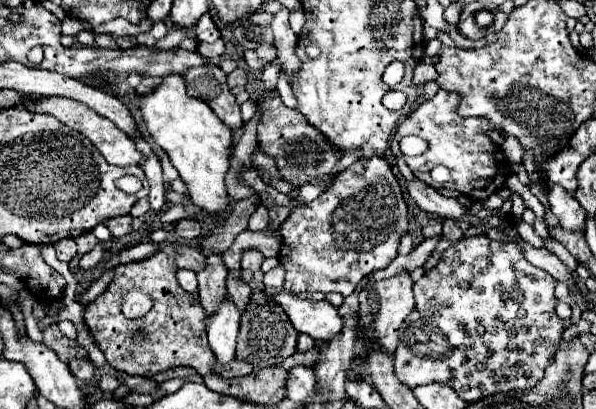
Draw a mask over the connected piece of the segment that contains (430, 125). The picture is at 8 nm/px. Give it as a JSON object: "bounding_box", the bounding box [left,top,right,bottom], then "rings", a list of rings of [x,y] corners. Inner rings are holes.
{"bounding_box":[390,89,512,203],"rings":[[[440,89],[440,91],[434,95],[434,99],[430,99],[428,103],[418,105],[418,109],[414,109],[414,111],[398,125],[398,129],[396,129],[396,133],[394,133],[394,139],[390,141],[390,151],[396,153],[396,155],[400,155],[400,157],[404,157],[404,161],[410,165],[412,173],[414,173],[418,179],[422,179],[422,181],[434,185],[436,189],[442,189],[442,187],[456,189],[456,191],[460,191],[462,195],[470,197],[472,201],[480,201],[480,203],[482,203],[482,201],[488,199],[488,195],[492,195],[494,191],[498,191],[498,189],[502,189],[502,187],[506,185],[506,179],[508,179],[508,175],[512,173],[512,169],[510,169],[510,163],[508,163],[508,159],[504,157],[504,153],[498,151],[500,147],[494,145],[492,139],[488,137],[488,131],[494,129],[494,127],[490,125],[490,121],[486,121],[484,117],[468,117],[468,119],[460,117],[460,115],[456,113],[458,101],[460,101],[458,93],[448,93],[448,91],[442,91],[442,89]],[[406,135],[418,135],[418,137],[426,139],[426,141],[428,141],[428,151],[426,151],[424,155],[420,155],[420,157],[406,157],[406,155],[402,155],[400,151],[396,151],[400,139],[406,137]],[[436,165],[448,167],[450,179],[448,179],[446,183],[436,183],[436,181],[432,181],[430,171],[432,171],[432,167],[436,167]]]}

